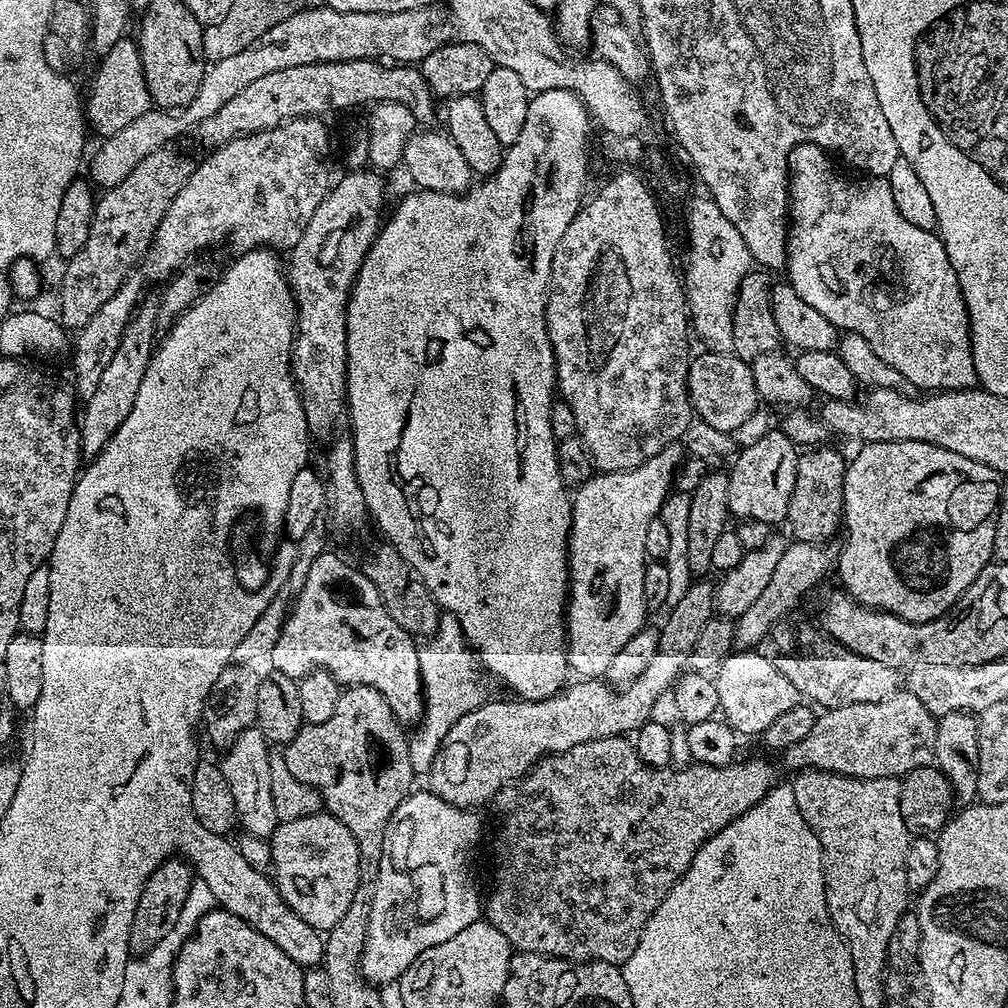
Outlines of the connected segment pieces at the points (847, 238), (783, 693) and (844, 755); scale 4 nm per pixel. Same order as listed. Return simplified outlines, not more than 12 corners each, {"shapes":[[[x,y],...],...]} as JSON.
{"shapes":[[[788,157],[787,283],[920,390],[977,387],[935,231]],[[733,651],[714,673],[723,723],[759,737],[802,700],[775,659]],[[901,690],[821,711],[785,766],[859,780],[935,761],[937,718]]]}

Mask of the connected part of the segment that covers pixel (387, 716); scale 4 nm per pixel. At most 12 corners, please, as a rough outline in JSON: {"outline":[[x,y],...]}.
{"outline":[[348,686],[282,748],[358,842],[360,881],[322,967],[364,957],[384,831],[414,788],[390,702]]}

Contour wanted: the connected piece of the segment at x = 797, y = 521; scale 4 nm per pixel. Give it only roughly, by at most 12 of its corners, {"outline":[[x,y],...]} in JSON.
{"outline":[[801,455],[786,528],[823,545],[841,531],[846,456]]}

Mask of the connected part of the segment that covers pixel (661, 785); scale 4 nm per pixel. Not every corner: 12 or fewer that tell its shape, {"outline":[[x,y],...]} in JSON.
{"outline":[[624,736],[496,804],[482,912],[623,966],[768,760],[652,768]]}

